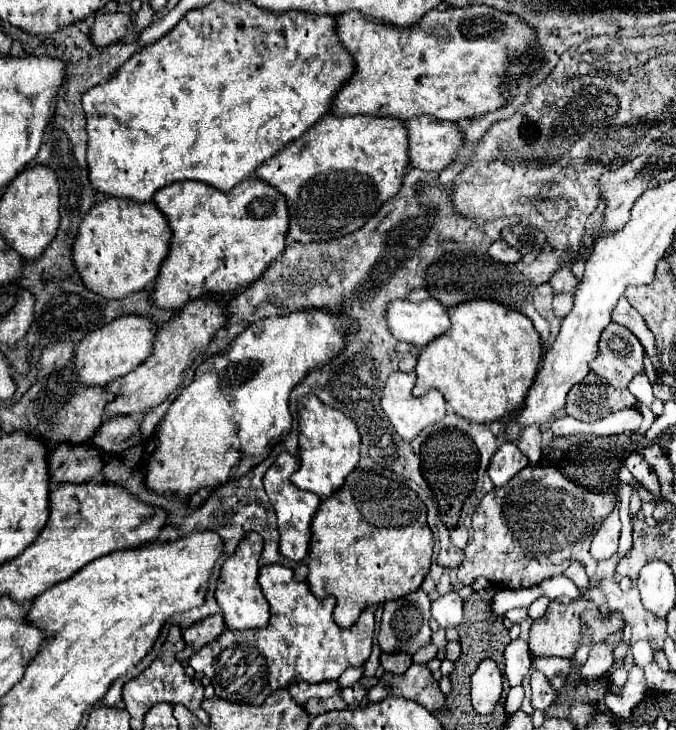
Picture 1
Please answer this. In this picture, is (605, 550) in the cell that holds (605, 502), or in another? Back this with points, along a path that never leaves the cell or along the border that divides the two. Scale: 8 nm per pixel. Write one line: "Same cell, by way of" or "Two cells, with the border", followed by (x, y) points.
Two cells, with the border (599, 563), (591, 555), (590, 546), (603, 521), (618, 505)

